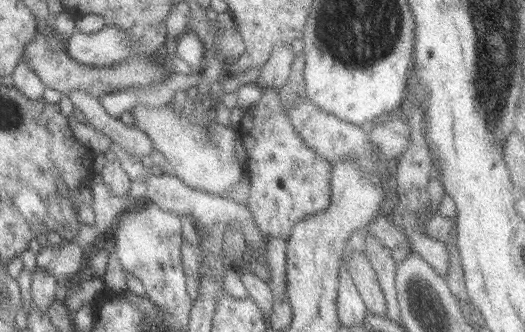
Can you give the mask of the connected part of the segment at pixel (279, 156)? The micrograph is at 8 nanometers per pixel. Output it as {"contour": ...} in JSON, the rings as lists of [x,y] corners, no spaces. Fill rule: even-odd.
{"contour":[[[263,88],[259,101],[244,110],[239,125],[235,129],[241,134],[240,140],[247,154],[244,168],[249,189],[245,204],[252,213],[253,223],[267,239],[276,237],[286,240],[294,223],[318,211],[323,211],[328,206],[330,162],[325,161],[301,141],[287,114],[284,114],[281,101],[277,101],[277,97],[271,95],[270,89]]]}

